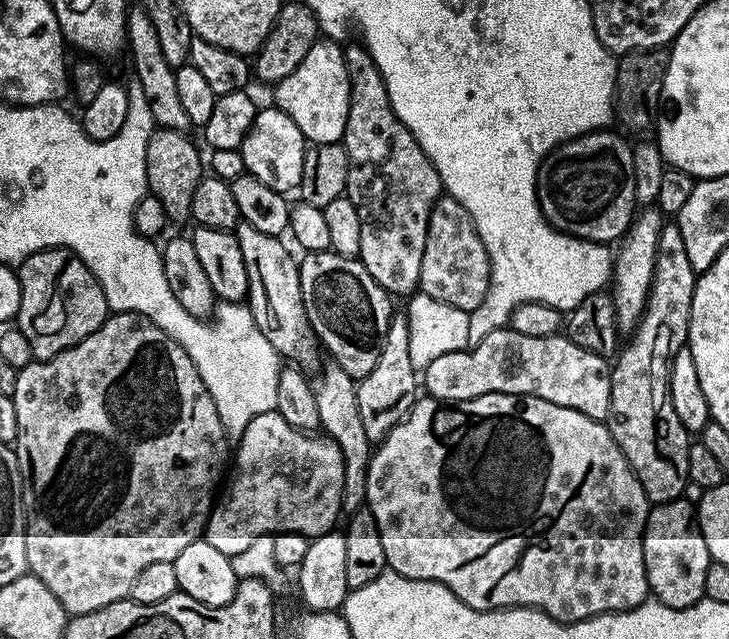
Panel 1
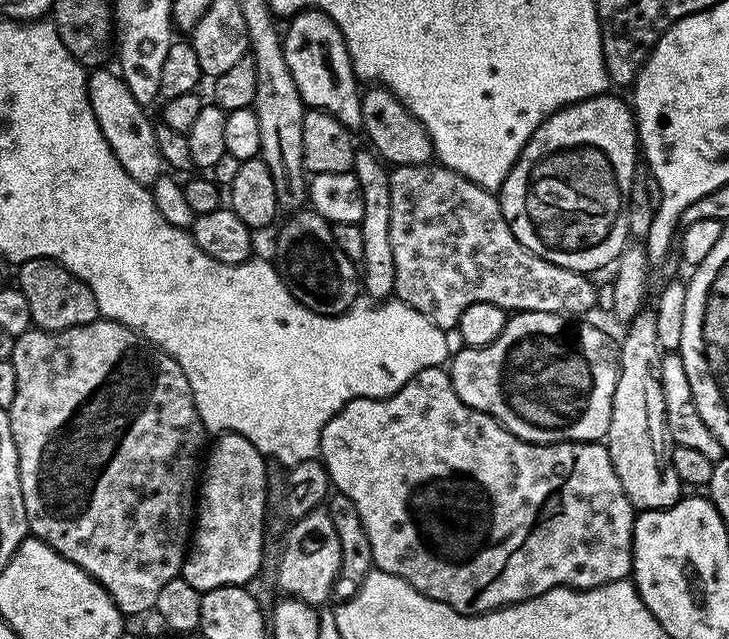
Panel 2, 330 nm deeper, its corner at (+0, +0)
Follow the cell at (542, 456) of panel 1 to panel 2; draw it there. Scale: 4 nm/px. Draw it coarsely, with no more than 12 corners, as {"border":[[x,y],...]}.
{"border":[[443,367],[324,423],[373,565],[479,616],[629,579],[600,442]]}

